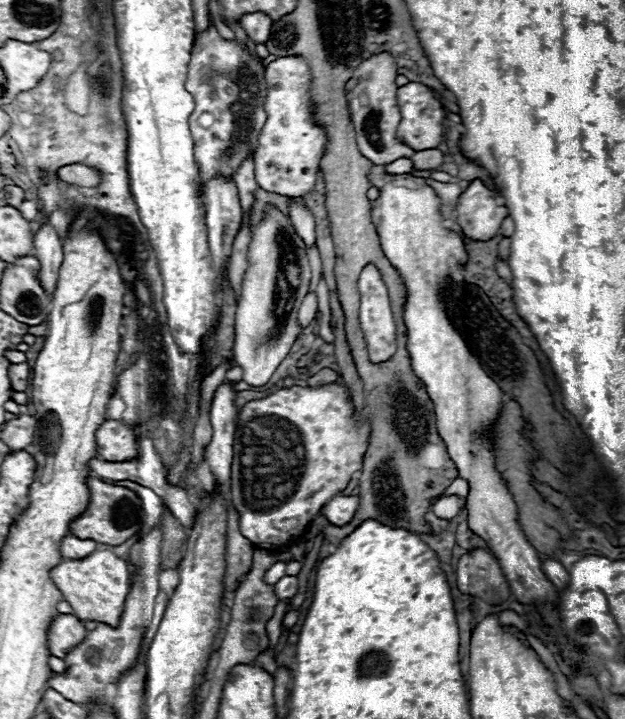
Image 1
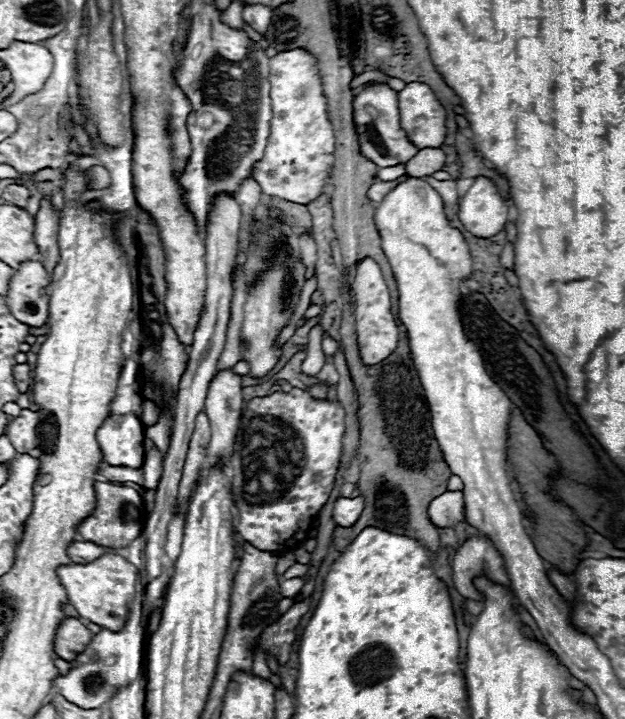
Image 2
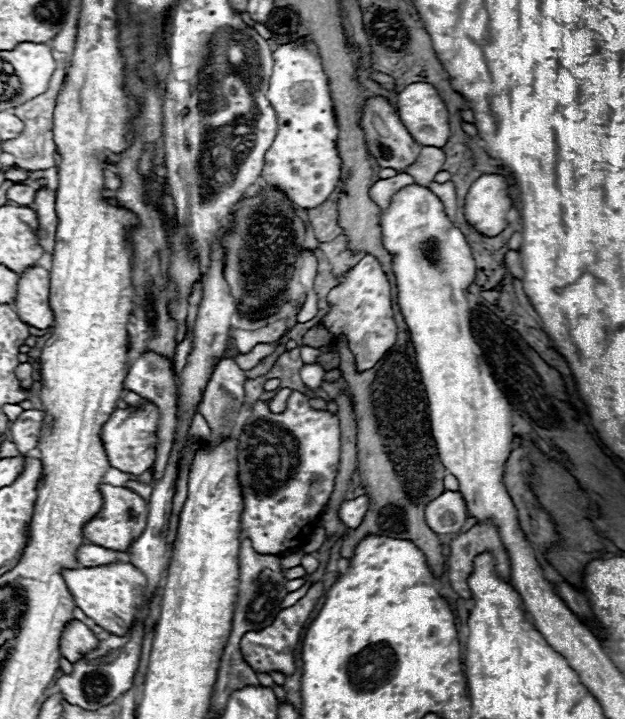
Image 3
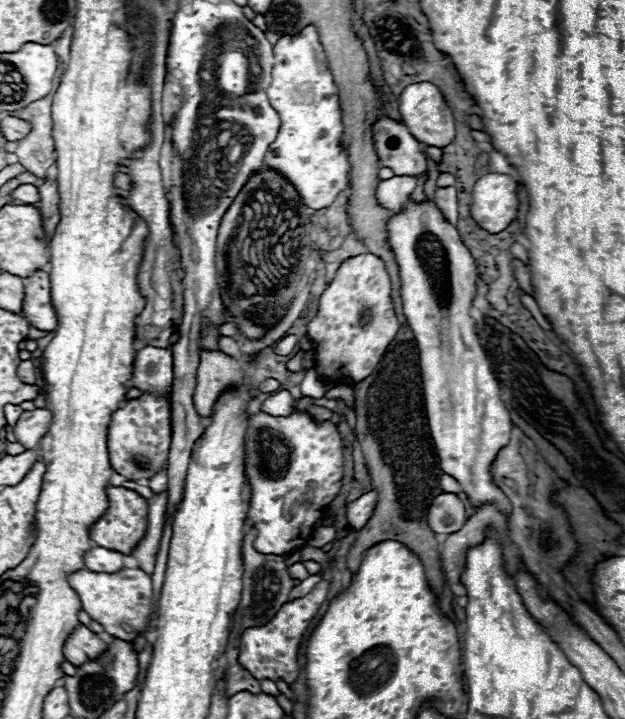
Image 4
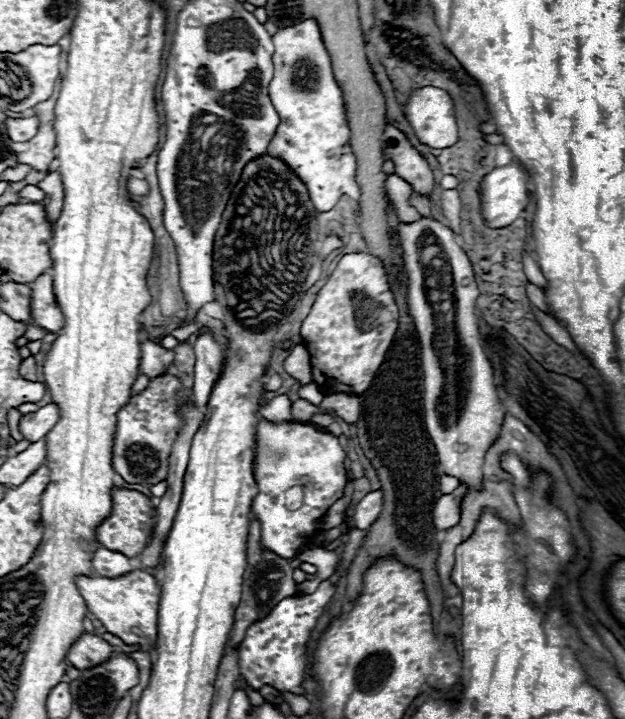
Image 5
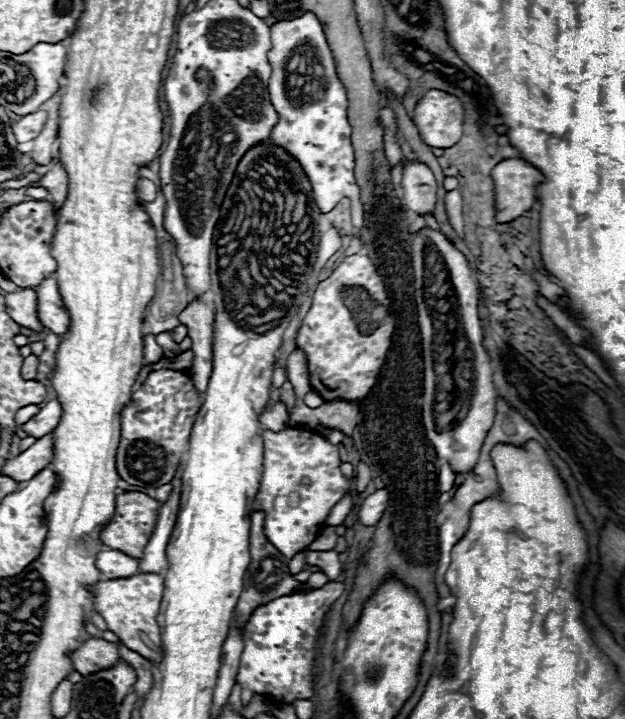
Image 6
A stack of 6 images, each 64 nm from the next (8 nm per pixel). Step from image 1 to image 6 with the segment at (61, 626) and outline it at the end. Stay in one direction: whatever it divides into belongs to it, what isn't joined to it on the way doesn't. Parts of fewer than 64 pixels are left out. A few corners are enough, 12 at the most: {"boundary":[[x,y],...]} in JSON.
{"boundary":[[88,638],[72,652],[80,674],[110,668],[120,660],[118,646]]}

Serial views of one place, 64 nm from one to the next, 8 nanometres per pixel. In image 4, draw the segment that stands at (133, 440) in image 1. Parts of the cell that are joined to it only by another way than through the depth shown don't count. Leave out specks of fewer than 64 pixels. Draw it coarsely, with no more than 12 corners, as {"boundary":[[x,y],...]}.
{"boundary":[[142,394],[112,414],[110,464],[148,480],[168,454],[166,400]]}

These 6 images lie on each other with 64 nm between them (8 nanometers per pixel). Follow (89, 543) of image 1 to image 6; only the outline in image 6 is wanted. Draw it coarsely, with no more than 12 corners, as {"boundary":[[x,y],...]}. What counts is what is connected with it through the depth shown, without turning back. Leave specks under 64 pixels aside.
{"boundary":[[102,550],[96,568],[110,580],[134,576],[138,560],[120,550]]}

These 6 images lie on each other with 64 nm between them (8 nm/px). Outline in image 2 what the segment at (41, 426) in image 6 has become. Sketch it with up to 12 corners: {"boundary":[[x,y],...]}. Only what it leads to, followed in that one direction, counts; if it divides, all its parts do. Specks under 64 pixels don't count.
{"boundary":[[22,410],[6,436],[18,454],[36,448],[38,412]]}

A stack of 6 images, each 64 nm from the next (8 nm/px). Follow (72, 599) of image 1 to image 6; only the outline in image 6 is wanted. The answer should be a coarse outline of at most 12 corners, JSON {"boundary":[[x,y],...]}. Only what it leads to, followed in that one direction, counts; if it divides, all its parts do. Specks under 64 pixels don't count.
{"boundary":[[156,574],[100,580],[94,610],[122,644],[160,662]]}

